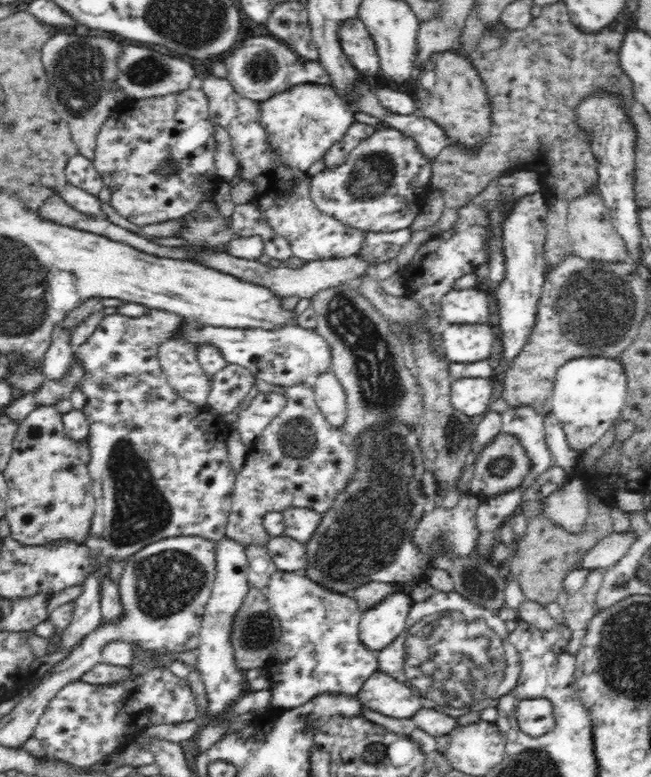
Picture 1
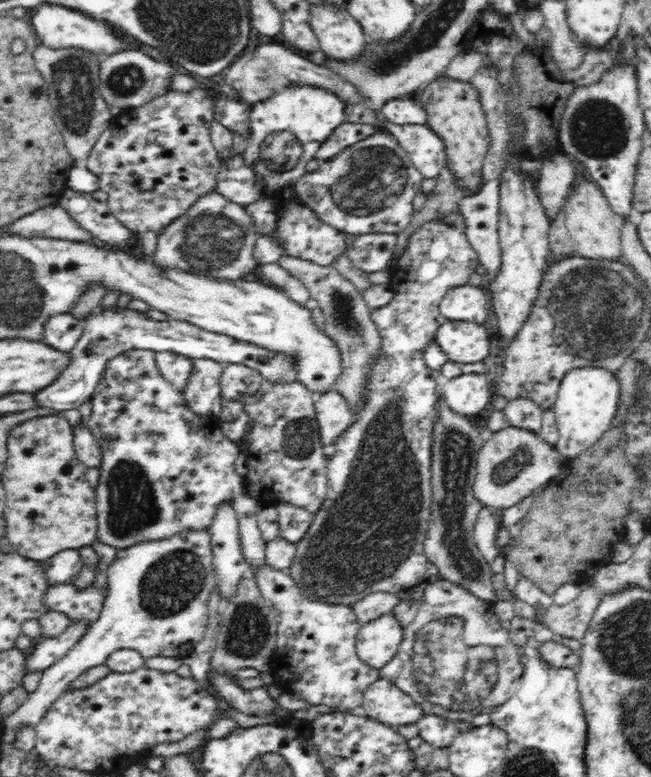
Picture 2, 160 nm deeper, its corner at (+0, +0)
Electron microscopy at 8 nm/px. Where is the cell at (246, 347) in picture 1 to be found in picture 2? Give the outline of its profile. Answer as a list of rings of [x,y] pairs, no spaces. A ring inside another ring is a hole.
[[[110,308],[110,310],[96,310],[90,314],[89,319],[83,326],[80,340],[69,352],[70,365],[64,373],[50,386],[36,392],[36,403],[38,406],[54,408],[54,410],[74,410],[81,404],[90,401],[96,385],[101,380],[109,360],[116,358],[118,354],[126,350],[150,350],[156,352],[175,352],[191,359],[210,358],[220,364],[244,364],[256,370],[265,381],[272,383],[294,382],[298,380],[296,375],[296,363],[291,356],[278,354],[266,350],[261,346],[240,342],[229,336],[210,332],[198,328],[193,324],[168,319],[165,321],[152,320],[148,315],[124,308]]]

